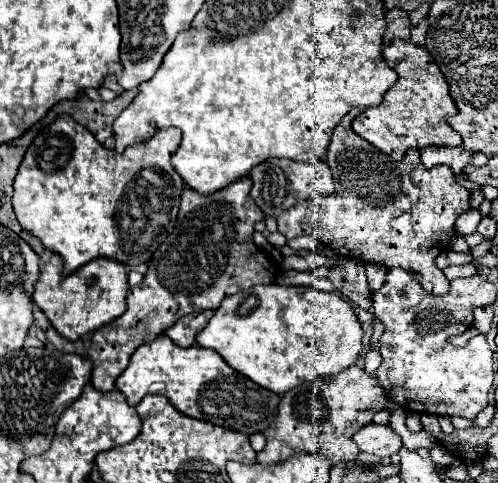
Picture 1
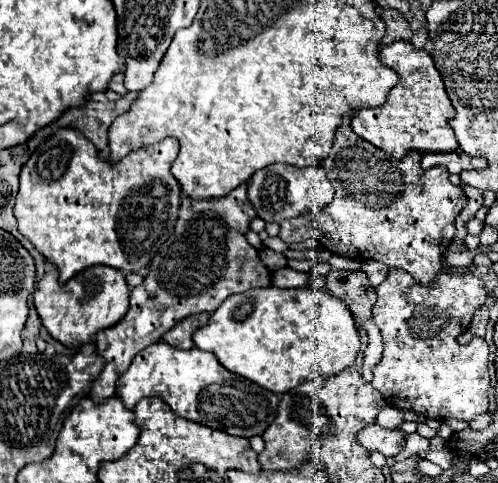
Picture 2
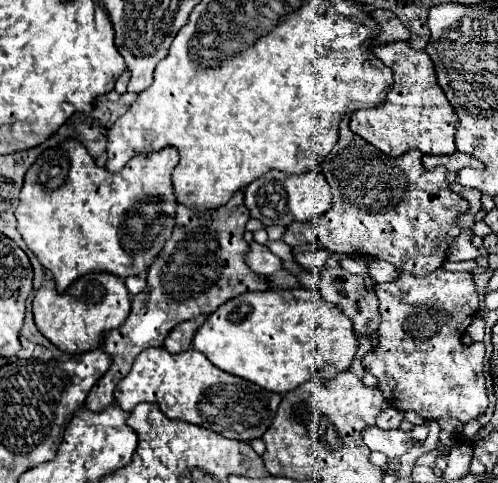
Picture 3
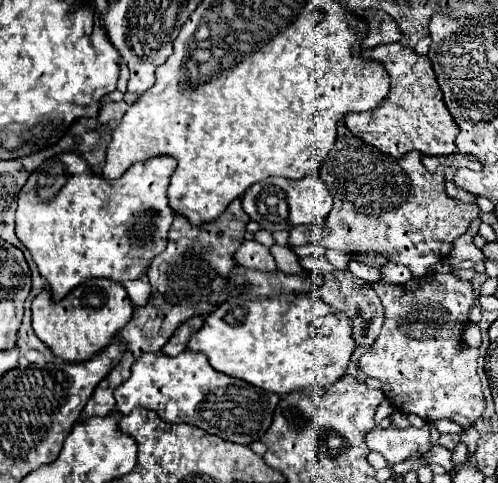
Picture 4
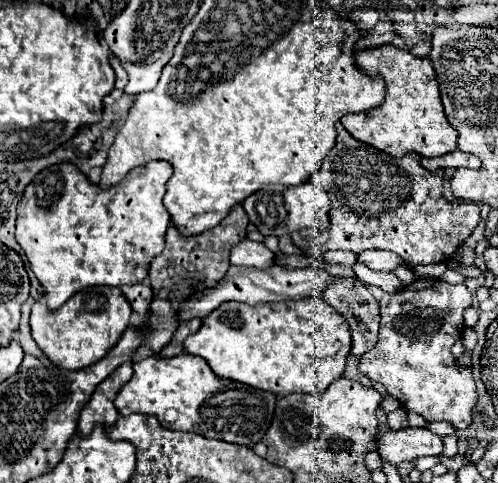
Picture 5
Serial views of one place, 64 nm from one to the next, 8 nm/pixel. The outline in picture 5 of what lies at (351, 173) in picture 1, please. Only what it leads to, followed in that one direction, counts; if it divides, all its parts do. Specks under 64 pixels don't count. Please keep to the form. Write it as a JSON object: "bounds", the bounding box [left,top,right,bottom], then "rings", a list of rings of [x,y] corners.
{"bounds":[292,122,480,268],"rings":[[[338,122],[336,124],[338,136],[336,146],[326,154],[320,170],[316,172],[320,176],[322,188],[328,192],[332,200],[330,208],[330,230],[298,230],[292,234],[294,246],[298,248],[320,248],[326,250],[350,250],[350,252],[364,252],[364,250],[390,250],[396,252],[408,268],[414,268],[418,264],[438,264],[456,252],[458,244],[464,242],[470,232],[480,222],[480,208],[476,204],[452,204],[442,196],[442,172],[428,172],[420,166],[420,156],[416,152],[410,152],[402,158],[386,156],[384,152],[358,142],[352,134],[346,132],[346,128]]]}

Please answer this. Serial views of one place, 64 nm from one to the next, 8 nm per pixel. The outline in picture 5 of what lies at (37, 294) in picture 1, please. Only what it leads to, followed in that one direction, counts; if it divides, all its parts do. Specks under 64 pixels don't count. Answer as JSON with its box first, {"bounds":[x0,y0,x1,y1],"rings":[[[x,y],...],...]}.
{"bounds":[30,286,130,370],"rings":[[[94,286],[76,292],[54,312],[44,302],[36,302],[32,306],[30,328],[32,338],[52,362],[68,370],[80,370],[94,364],[94,360],[100,360],[100,356],[106,356],[108,348],[112,348],[112,344],[116,344],[116,340],[130,326],[130,316],[130,302],[120,288]]]}

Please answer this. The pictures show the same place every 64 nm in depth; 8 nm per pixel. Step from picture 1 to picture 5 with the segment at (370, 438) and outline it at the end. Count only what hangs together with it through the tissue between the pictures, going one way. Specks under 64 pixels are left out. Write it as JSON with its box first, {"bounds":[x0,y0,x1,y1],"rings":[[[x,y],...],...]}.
{"bounds":[376,428,444,466],"rings":[[[380,428],[376,434],[376,448],[386,462],[398,466],[400,462],[410,462],[420,456],[438,456],[444,446],[442,438],[428,428]]]}

